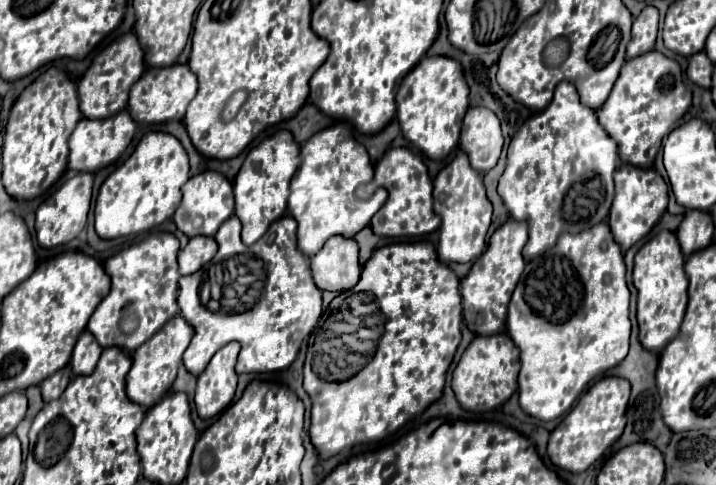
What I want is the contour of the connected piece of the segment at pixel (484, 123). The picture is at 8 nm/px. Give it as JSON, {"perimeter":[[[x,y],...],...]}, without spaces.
{"perimeter":[[[470,107],[460,135],[460,147],[468,153],[470,165],[480,173],[490,171],[502,153],[502,145],[504,137],[494,111],[486,107]]]}

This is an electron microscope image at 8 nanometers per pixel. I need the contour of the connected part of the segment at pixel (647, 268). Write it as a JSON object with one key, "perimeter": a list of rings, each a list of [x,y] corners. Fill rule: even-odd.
{"perimeter":[[[660,231],[656,237],[640,247],[634,257],[632,281],[638,289],[640,343],[648,351],[660,353],[666,343],[670,343],[678,335],[688,305],[688,277],[684,273],[684,255],[672,231]]]}

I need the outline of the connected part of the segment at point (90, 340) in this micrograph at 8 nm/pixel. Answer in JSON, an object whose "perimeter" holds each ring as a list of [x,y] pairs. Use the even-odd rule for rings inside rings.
{"perimeter":[[[84,331],[74,347],[70,367],[76,375],[90,375],[98,363],[98,357],[102,353],[102,347],[96,343],[94,335],[90,331]]]}

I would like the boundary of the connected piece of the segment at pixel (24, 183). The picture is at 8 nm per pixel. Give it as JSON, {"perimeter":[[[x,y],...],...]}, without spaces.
{"perimeter":[[[52,67],[30,83],[10,109],[4,133],[2,183],[14,199],[34,199],[54,185],[68,165],[68,137],[82,119],[76,85]]]}

